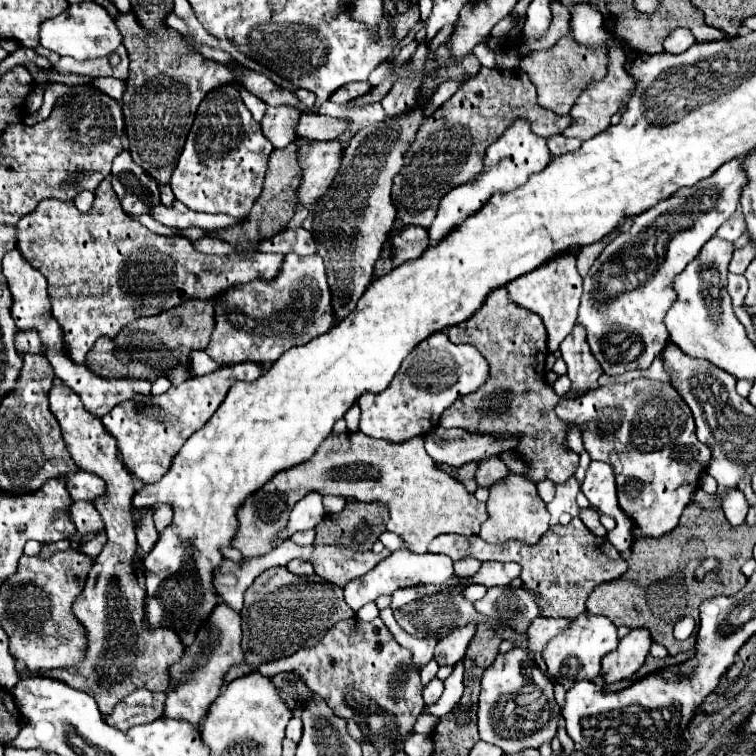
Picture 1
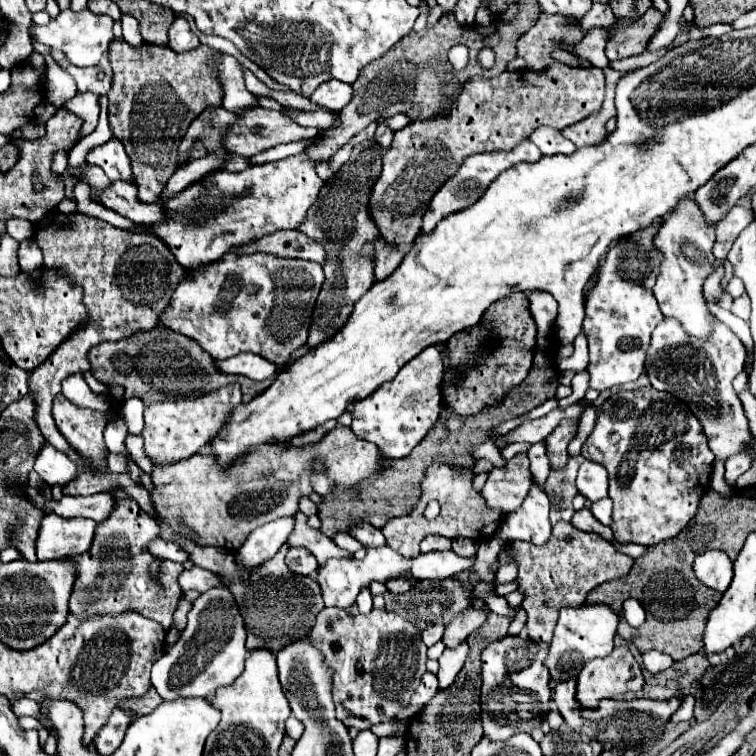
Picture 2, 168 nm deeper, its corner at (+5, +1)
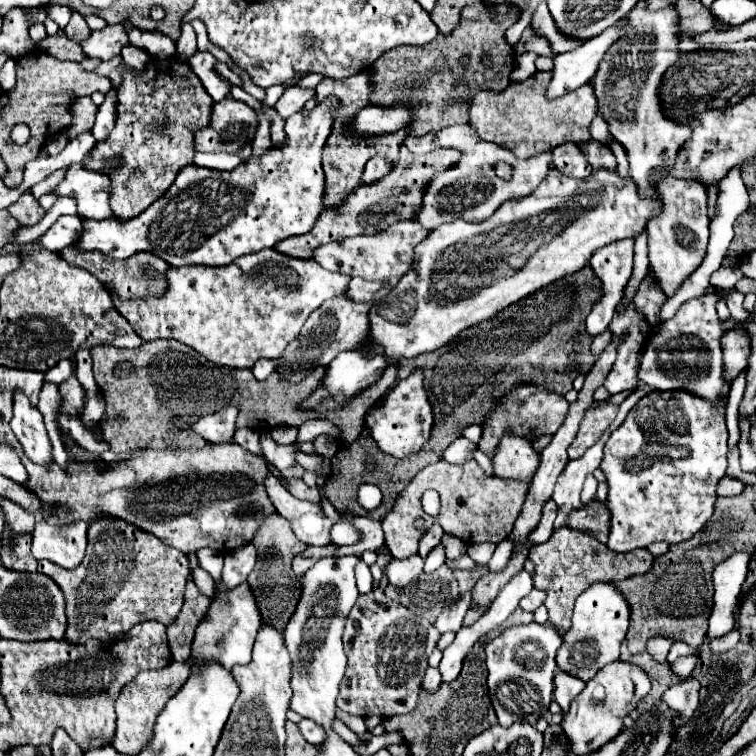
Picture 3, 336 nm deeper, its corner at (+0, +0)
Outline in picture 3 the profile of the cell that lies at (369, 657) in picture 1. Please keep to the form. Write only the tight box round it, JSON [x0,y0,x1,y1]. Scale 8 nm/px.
[337,589,441,719]

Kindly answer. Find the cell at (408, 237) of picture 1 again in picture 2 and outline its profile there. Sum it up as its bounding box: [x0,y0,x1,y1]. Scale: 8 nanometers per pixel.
[374,248,404,280]

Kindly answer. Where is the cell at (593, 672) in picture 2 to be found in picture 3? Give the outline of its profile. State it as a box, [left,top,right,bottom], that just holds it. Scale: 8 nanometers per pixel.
[563,661,651,755]

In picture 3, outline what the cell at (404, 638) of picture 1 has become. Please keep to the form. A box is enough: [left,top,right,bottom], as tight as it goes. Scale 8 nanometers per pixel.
[435,593,471,633]

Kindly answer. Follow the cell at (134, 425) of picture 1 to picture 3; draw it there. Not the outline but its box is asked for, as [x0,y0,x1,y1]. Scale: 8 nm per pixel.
[171,405,237,443]

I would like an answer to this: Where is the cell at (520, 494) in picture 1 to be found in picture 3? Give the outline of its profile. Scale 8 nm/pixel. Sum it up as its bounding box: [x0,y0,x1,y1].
[491,435,539,485]

